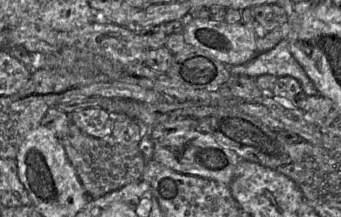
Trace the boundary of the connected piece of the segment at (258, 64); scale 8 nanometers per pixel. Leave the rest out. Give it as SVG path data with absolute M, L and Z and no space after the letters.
M282 39L269 51L257 54L247 63L229 66L229 69L232 75L244 75L252 78L263 74L275 77L291 76L299 81L306 96L319 94L312 80L292 56L287 39Z

